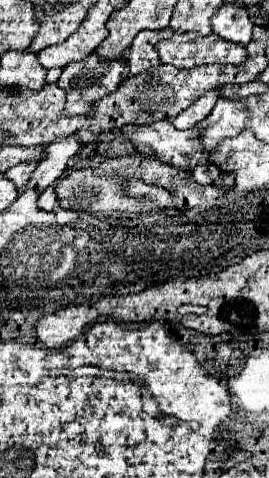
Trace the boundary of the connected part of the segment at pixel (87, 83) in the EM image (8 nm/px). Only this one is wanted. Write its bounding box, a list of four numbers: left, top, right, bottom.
[57,54,125,114]

